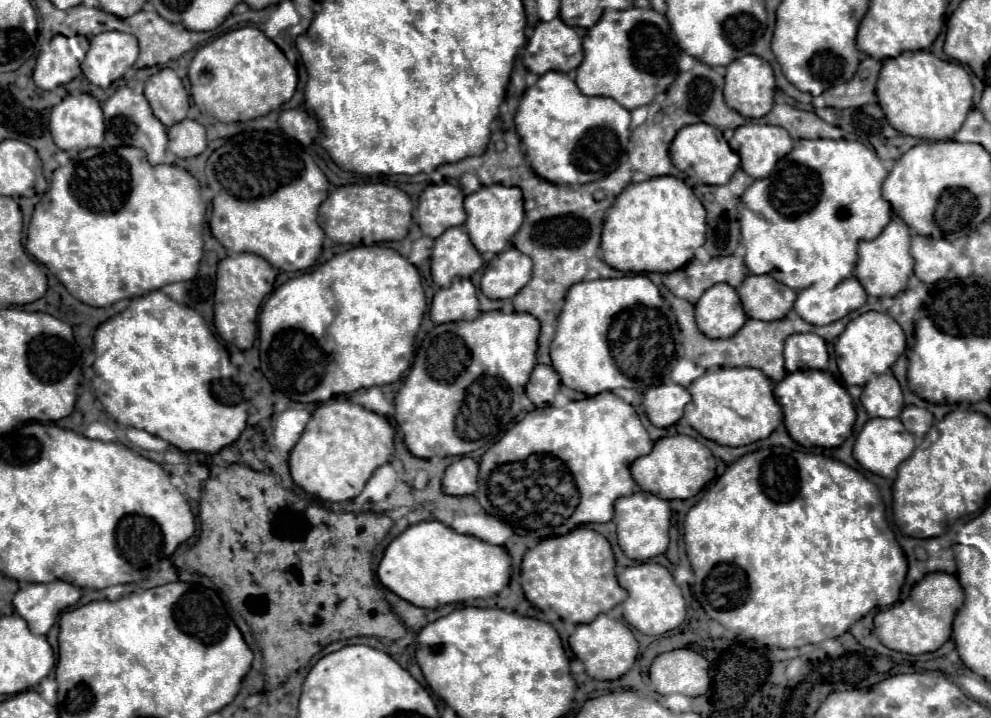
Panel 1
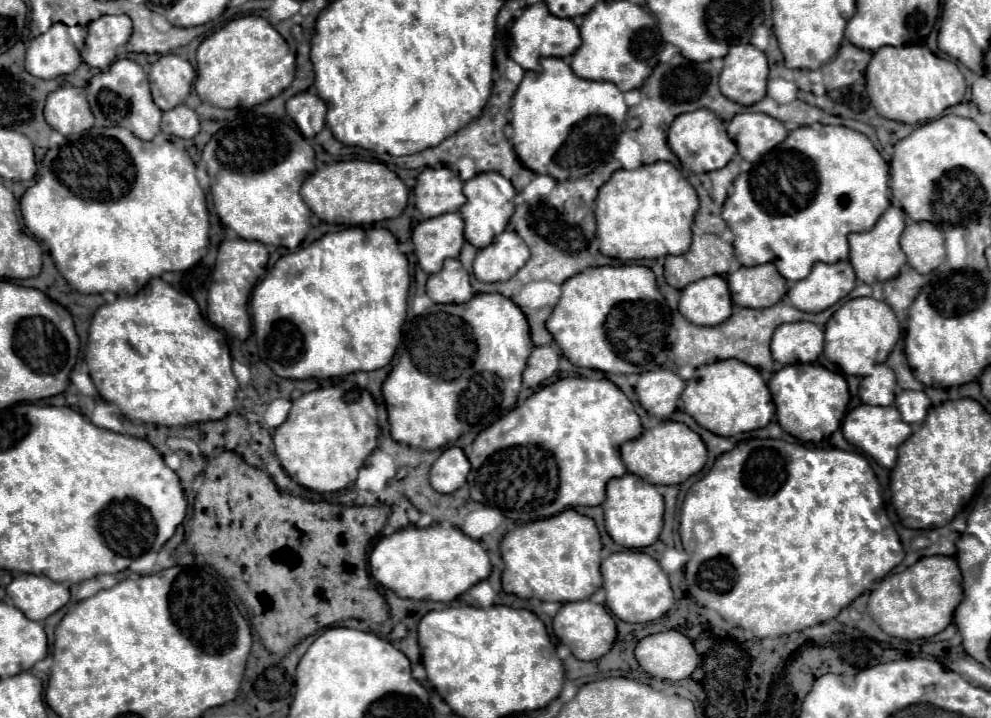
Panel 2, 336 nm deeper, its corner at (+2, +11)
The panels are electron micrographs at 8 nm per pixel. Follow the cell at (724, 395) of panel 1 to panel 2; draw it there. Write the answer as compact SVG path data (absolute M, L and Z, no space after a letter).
M724 359L698 367L694 377L686 383L682 403L684 411L694 417L700 427L724 437L762 429L774 417L774 401L766 381L756 367L738 359Z

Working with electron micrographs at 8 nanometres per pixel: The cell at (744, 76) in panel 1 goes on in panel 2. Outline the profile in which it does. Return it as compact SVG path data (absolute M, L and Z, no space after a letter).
M732 45L724 57L720 91L740 105L754 105L766 95L768 61L754 45Z

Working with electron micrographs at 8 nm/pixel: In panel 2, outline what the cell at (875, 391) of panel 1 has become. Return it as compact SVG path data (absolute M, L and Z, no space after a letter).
M878 365L872 375L864 377L860 383L860 399L870 405L892 405L896 391L896 377L888 365Z

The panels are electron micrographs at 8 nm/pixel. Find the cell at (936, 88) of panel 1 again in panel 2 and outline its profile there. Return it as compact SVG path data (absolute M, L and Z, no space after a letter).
M926 45L882 47L872 55L866 69L866 89L876 111L892 121L932 121L944 109L958 105L966 93L966 81L956 63L934 55Z

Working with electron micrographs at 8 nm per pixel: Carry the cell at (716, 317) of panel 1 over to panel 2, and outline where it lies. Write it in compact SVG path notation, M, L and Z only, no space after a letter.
M712 275L686 285L678 309L694 325L724 323L732 315L732 299L726 279Z

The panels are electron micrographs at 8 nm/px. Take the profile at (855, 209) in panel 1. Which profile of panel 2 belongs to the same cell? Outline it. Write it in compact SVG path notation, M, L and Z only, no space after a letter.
M840 125L798 127L732 183L722 219L736 237L736 259L744 267L774 263L788 281L804 279L816 261L846 261L846 235L870 231L890 207L888 179L888 163L866 135Z

